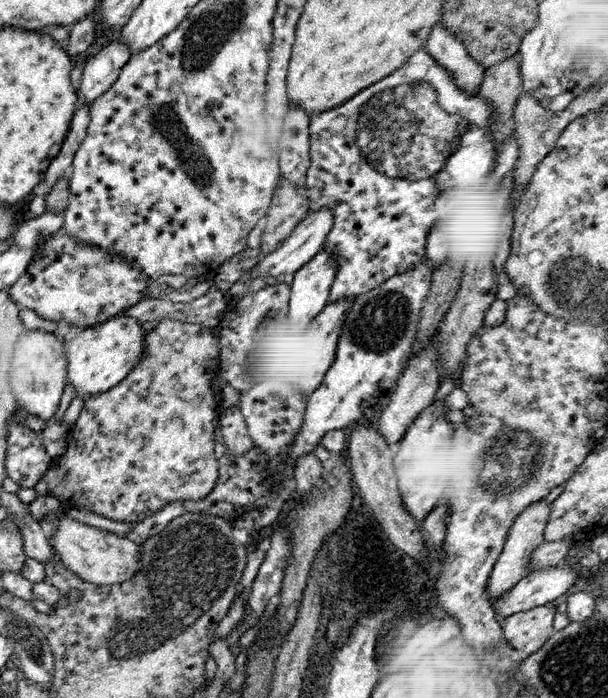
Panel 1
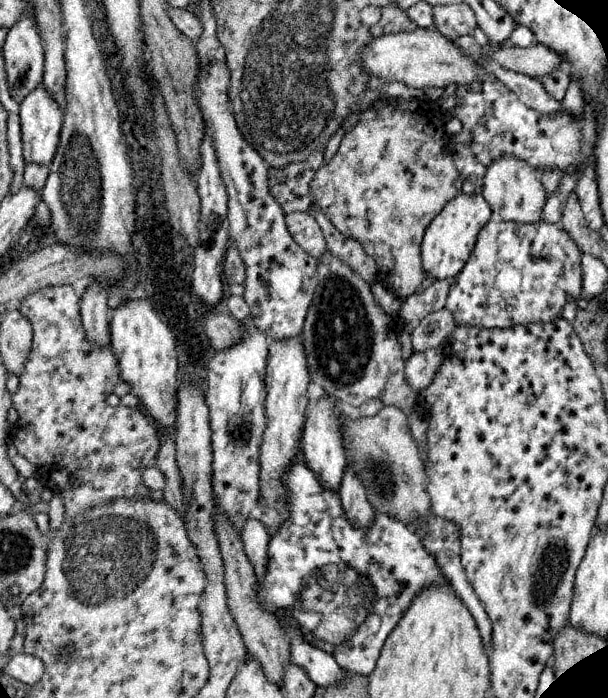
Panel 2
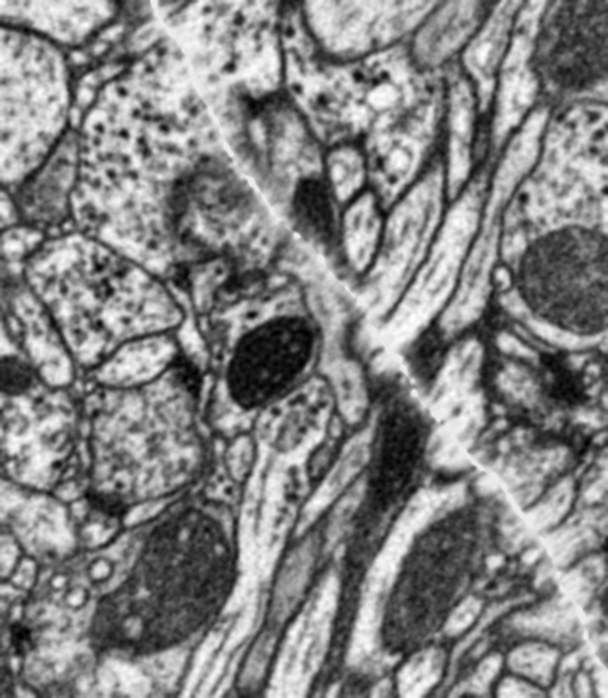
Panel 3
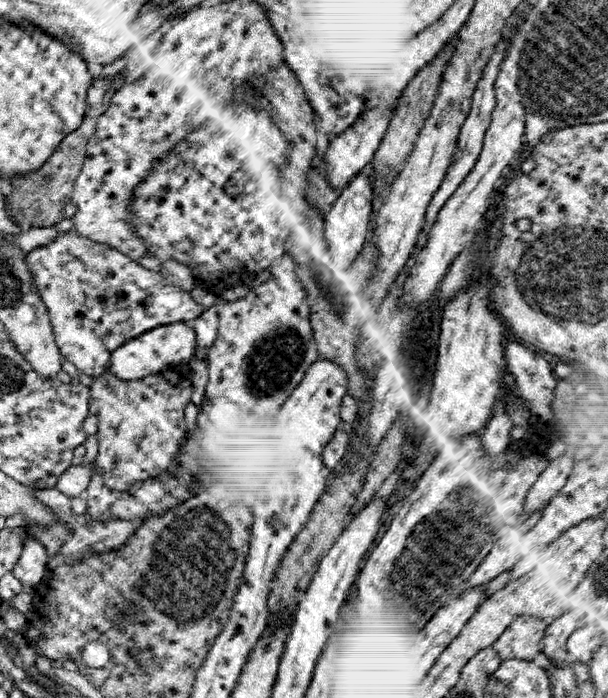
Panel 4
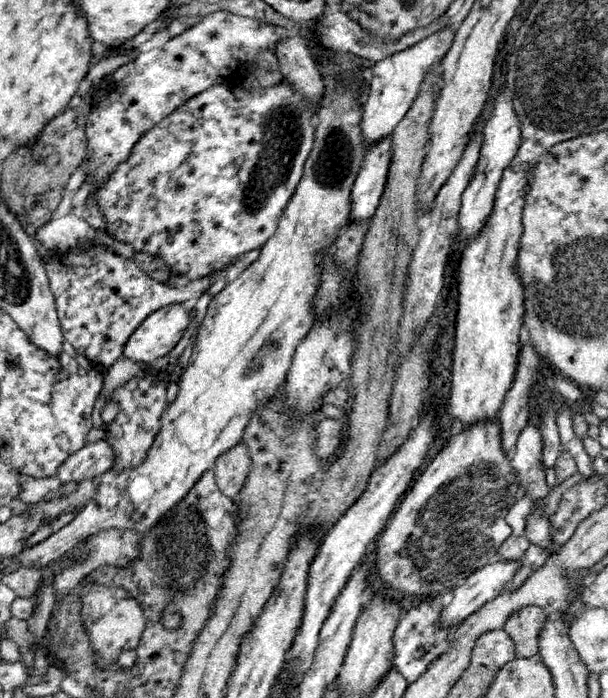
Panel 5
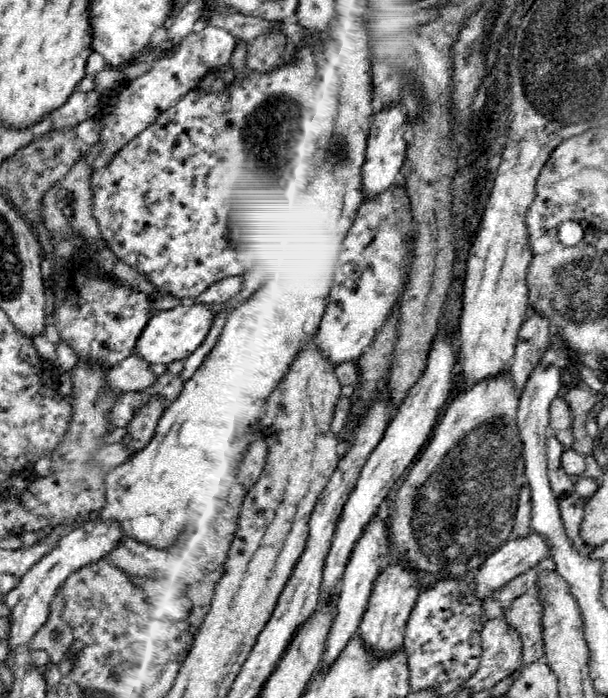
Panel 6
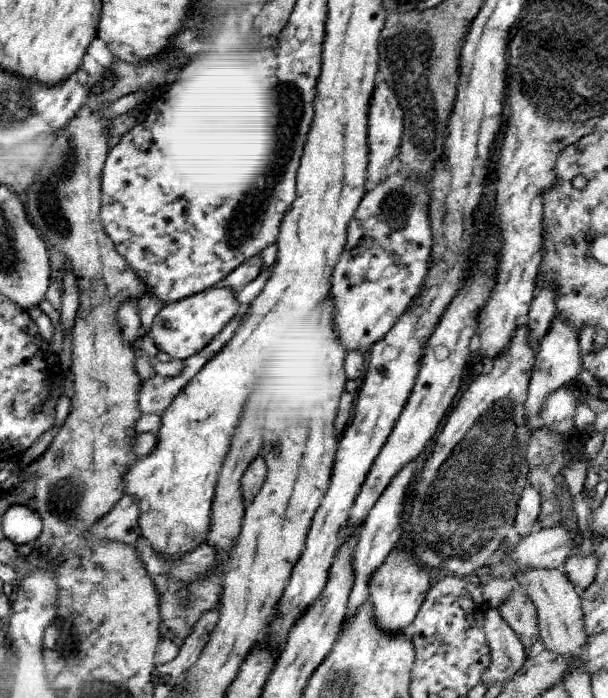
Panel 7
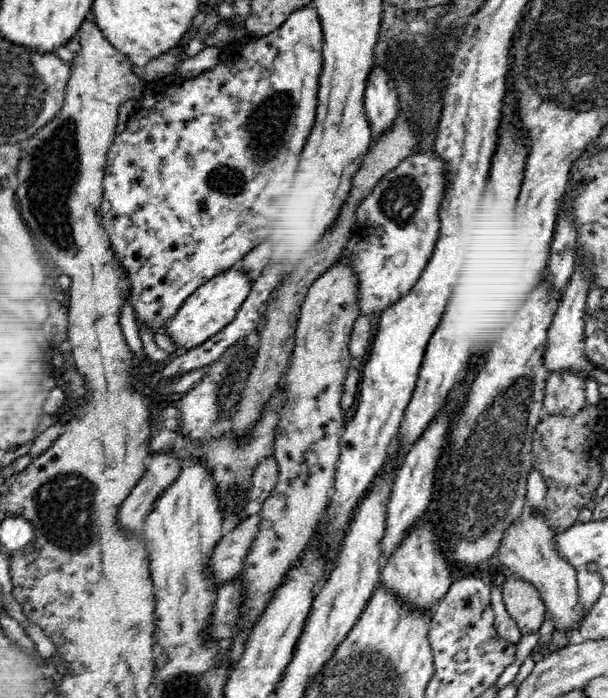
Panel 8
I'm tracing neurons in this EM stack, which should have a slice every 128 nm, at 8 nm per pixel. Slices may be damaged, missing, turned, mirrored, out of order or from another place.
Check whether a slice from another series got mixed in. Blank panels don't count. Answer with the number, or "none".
none

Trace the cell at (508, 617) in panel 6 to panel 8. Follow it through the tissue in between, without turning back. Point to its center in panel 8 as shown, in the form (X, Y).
(522, 600)

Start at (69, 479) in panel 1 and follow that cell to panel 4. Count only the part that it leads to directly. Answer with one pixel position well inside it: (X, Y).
(142, 424)

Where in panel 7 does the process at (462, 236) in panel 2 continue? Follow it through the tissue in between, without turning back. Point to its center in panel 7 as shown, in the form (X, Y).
(181, 329)

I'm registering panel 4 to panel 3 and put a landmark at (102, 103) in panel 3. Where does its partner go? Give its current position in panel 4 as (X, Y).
(114, 111)

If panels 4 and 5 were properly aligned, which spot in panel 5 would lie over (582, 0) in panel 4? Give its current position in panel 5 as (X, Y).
(581, 4)

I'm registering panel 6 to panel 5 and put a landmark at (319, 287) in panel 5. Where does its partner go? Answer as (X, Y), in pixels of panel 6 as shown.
(326, 290)

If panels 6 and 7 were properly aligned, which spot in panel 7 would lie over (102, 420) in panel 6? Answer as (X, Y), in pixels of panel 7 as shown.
(105, 413)

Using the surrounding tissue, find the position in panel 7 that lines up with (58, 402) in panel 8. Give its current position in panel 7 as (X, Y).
(62, 394)

